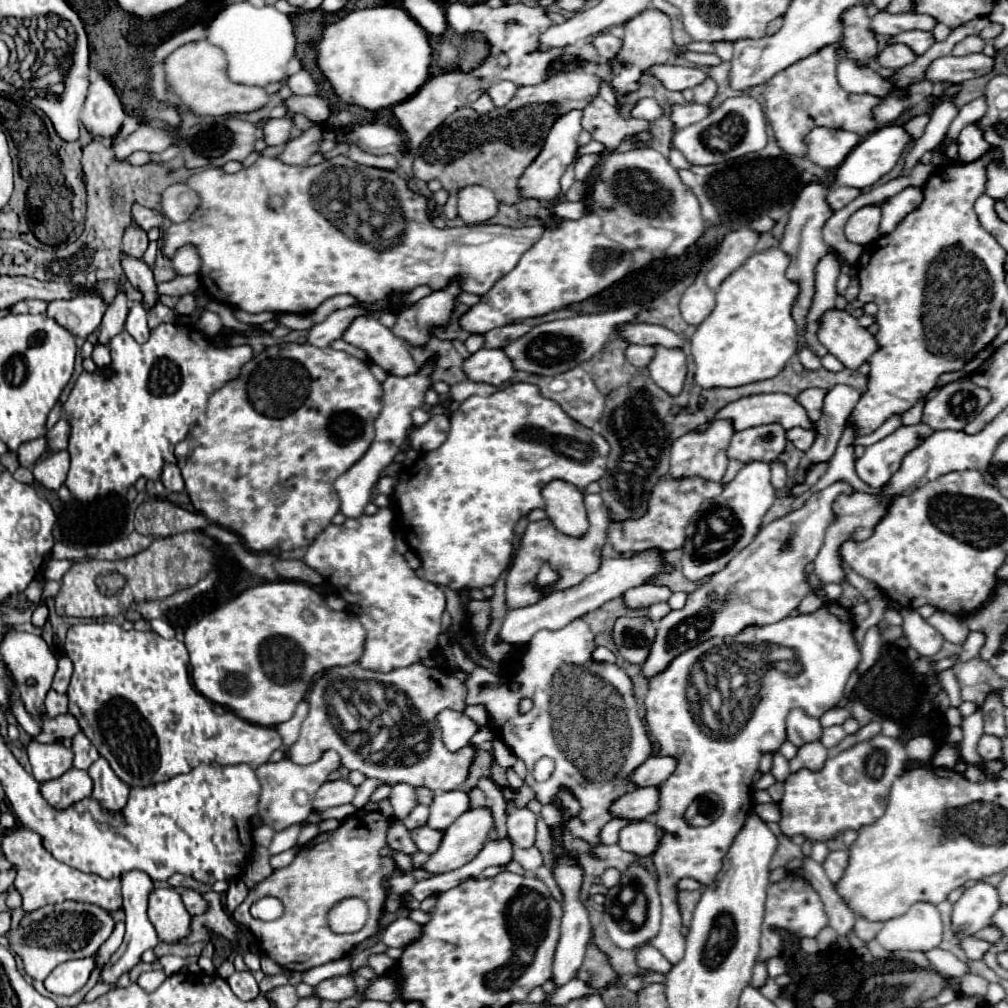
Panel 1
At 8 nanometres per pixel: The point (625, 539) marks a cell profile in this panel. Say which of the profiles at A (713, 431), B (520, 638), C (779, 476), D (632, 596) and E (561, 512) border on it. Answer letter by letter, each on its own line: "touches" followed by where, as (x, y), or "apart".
A: touches (694, 475)
B: touches (652, 550)
C: apart
D: apart
E: apart

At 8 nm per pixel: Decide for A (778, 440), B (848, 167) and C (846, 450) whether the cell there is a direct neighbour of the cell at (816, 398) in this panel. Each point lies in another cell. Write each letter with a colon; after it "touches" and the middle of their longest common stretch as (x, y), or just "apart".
A: apart
B: apart
C: apart

